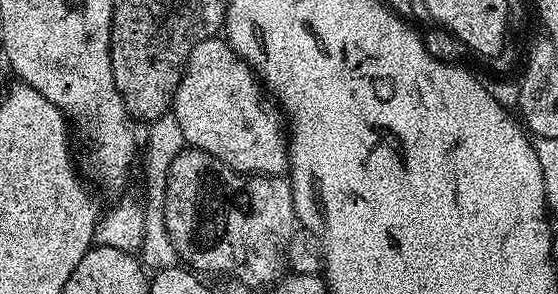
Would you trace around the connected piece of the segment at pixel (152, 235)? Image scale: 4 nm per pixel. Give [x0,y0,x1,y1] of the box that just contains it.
[139,115,187,274]

